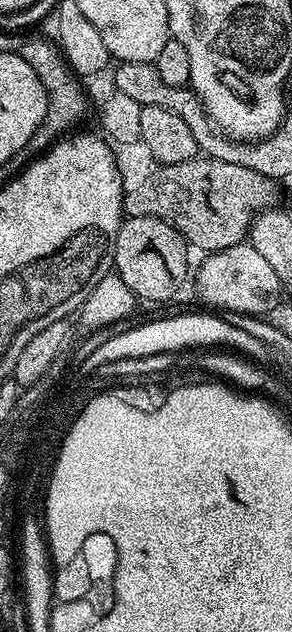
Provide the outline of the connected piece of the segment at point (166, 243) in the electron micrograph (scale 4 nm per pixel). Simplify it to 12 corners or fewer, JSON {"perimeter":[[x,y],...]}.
{"perimeter":[[127,217],[113,269],[137,299],[164,302],[188,274],[187,240]]}

